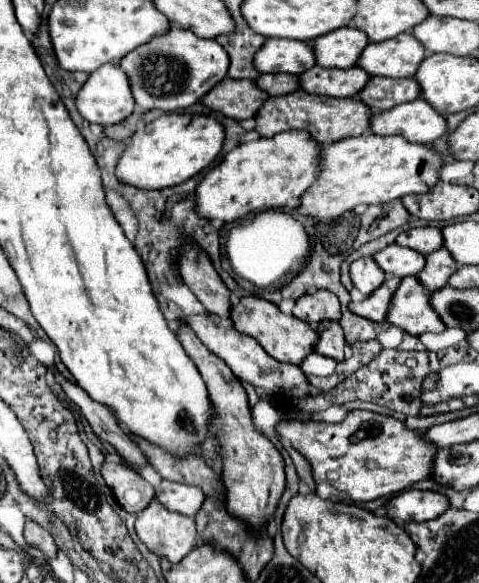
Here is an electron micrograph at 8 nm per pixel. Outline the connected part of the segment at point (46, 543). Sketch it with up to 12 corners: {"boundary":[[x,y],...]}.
{"boundary":[[25,520],[25,540],[29,546],[57,556],[55,540],[37,522]]}

